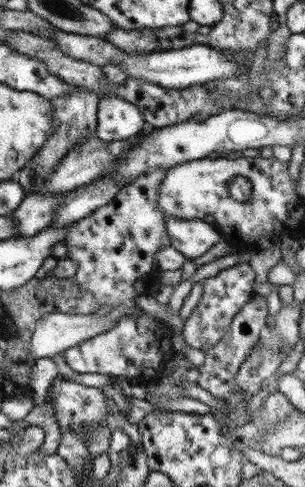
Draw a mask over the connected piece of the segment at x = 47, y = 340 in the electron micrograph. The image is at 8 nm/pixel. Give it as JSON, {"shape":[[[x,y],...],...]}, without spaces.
{"shape":[[[47,313],[36,321],[27,342],[35,359],[52,358],[60,351],[65,352],[111,329],[115,323],[115,319],[109,319],[107,314]]]}

